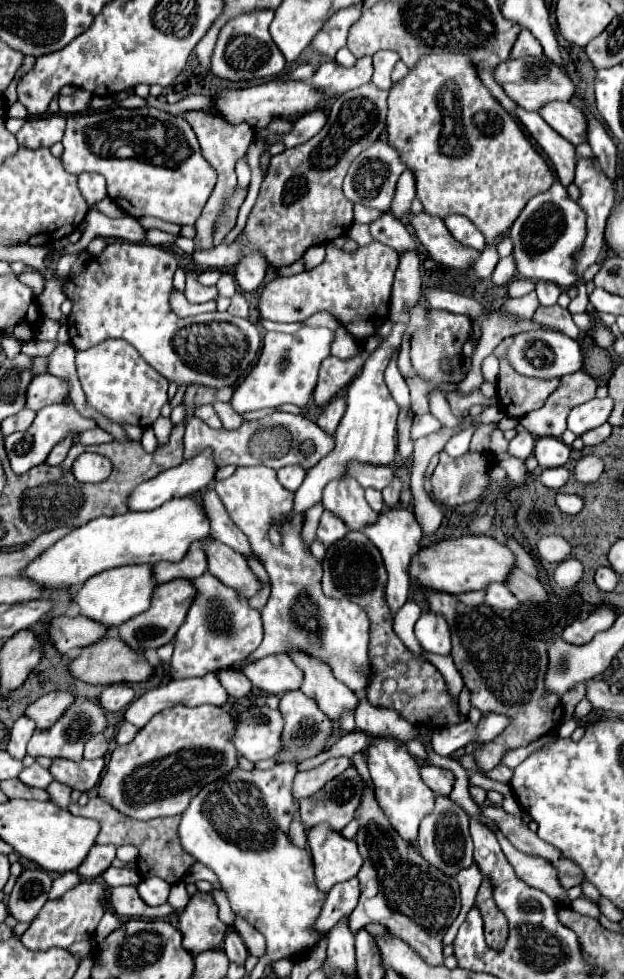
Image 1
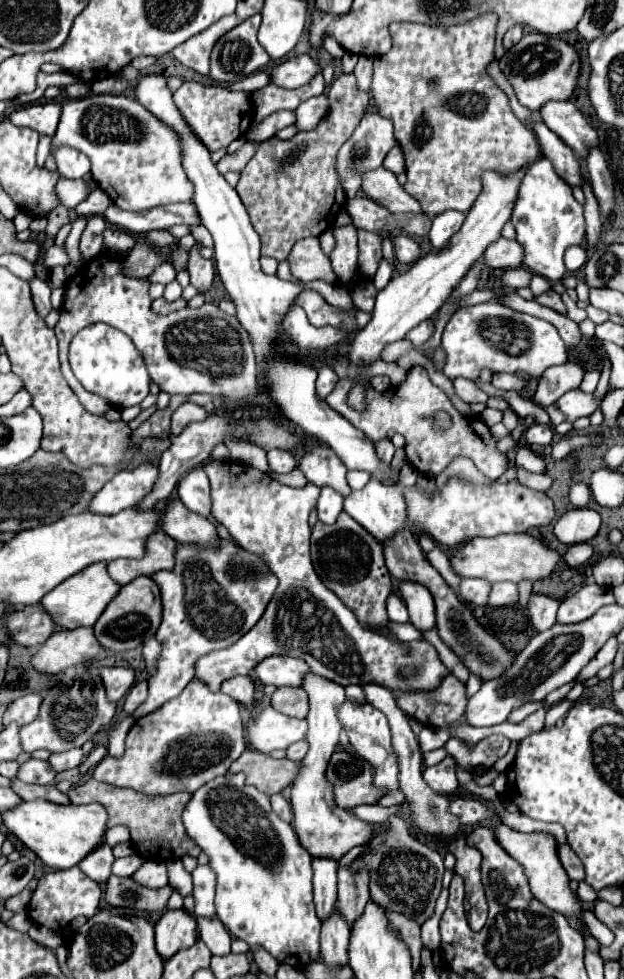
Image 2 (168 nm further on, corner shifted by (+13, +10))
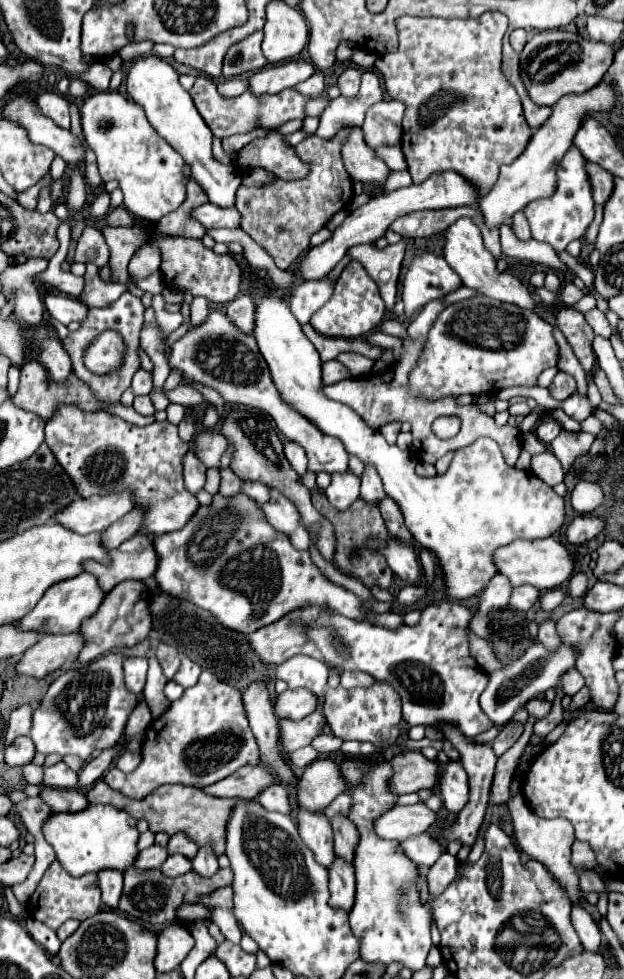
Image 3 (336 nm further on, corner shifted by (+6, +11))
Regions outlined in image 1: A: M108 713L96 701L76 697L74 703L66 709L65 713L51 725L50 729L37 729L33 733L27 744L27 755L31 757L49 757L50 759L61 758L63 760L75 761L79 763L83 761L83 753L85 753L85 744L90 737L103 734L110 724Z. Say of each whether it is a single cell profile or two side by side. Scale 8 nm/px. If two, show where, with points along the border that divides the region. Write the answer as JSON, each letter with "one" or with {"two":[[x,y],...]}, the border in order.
{"A":"one"}

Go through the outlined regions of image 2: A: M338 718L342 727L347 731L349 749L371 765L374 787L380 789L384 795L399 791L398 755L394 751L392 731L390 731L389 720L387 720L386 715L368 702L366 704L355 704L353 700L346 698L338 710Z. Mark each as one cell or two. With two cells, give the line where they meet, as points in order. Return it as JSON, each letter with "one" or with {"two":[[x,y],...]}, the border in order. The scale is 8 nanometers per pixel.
{"A":"one"}

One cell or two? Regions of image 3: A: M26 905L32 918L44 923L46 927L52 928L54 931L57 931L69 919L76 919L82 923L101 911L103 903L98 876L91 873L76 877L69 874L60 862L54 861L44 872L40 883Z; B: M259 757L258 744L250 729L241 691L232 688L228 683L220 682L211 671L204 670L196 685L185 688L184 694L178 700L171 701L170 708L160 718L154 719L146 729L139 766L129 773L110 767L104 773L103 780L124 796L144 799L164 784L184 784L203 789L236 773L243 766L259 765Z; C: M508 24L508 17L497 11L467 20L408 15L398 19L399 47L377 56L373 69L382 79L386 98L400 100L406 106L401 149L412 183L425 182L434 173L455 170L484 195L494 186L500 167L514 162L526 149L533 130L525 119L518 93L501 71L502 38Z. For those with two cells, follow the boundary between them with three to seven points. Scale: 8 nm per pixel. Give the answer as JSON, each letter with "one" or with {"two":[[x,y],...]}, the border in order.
{"A":"one","B":"one","C":"one"}

